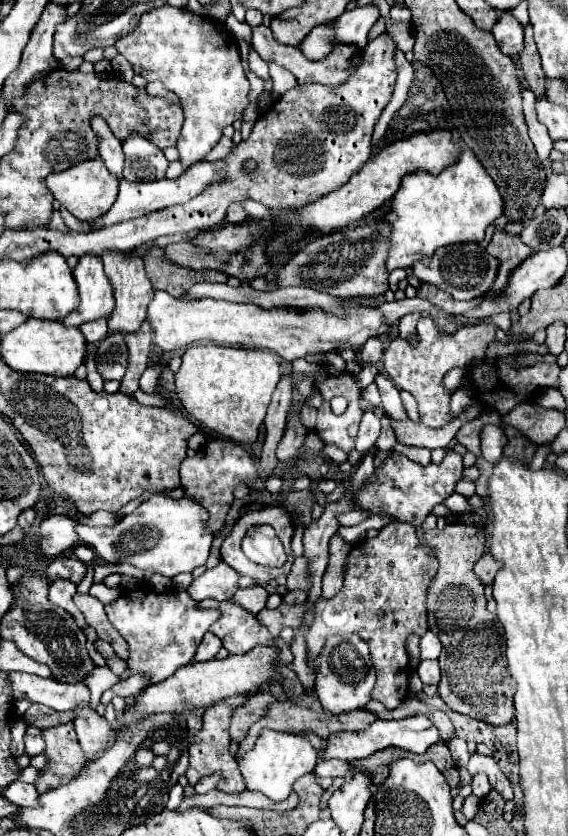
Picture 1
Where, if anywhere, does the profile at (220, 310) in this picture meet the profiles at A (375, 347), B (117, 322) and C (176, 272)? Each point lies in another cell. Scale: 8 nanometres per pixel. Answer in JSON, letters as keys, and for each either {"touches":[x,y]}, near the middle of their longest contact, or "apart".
{"A":{"touches":[369,338]},"B":{"touches":[148,305]},"C":{"touches":[168,292]}}

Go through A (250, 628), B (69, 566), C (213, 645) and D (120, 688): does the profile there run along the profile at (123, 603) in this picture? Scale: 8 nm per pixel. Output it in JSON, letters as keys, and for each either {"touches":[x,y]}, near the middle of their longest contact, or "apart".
{"A":{"touches":[209,608]},"B":"apart","C":{"touches":[198,645]},"D":{"touches":[143,674]}}

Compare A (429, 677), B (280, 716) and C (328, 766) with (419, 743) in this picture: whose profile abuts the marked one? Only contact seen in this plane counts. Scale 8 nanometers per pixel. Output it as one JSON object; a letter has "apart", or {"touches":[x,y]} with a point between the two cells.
{"A":"apart","B":{"touches":[352,731]},"C":{"touches":[335,758]}}

